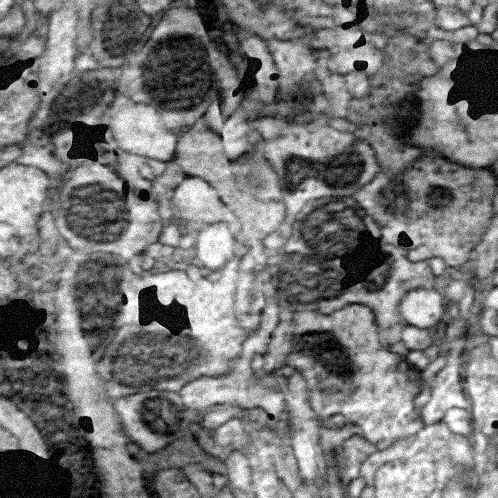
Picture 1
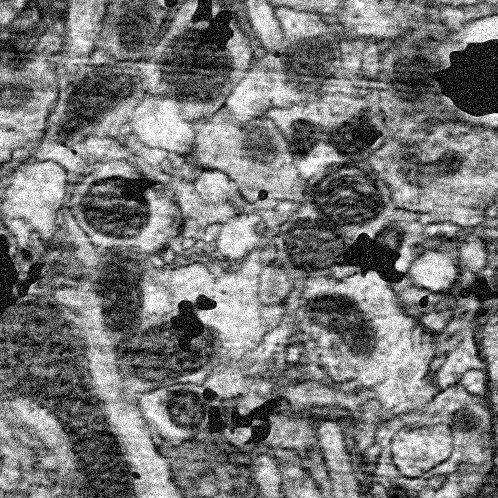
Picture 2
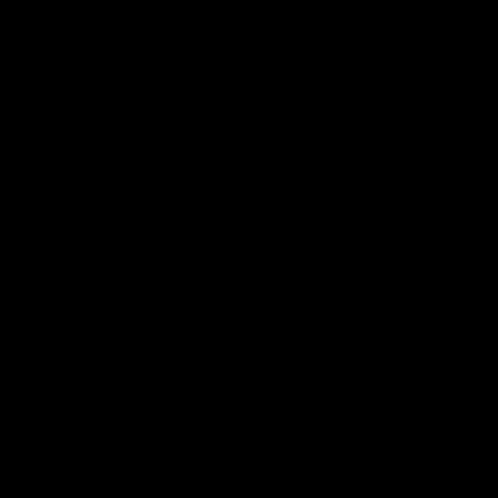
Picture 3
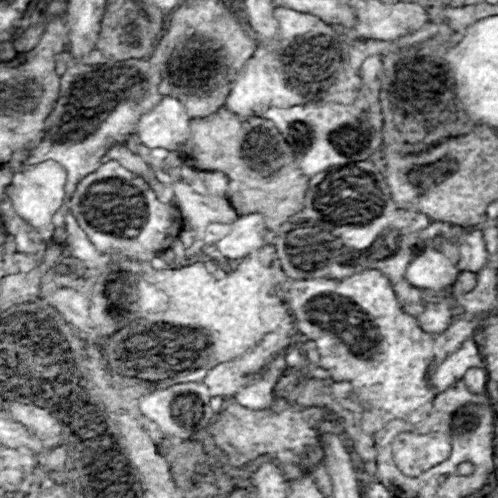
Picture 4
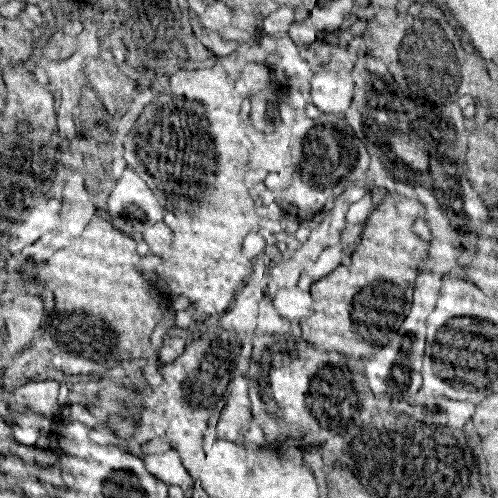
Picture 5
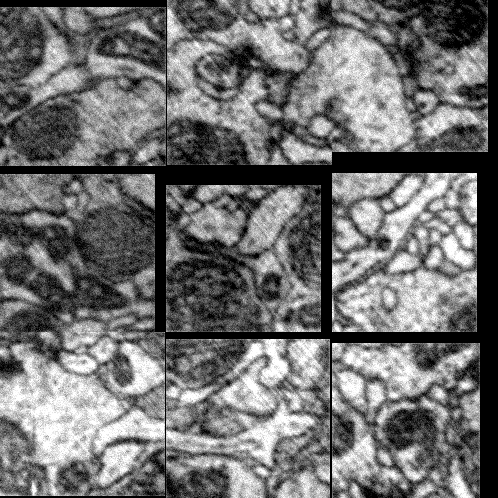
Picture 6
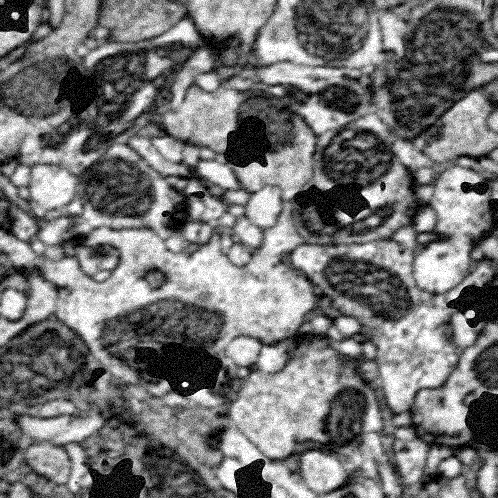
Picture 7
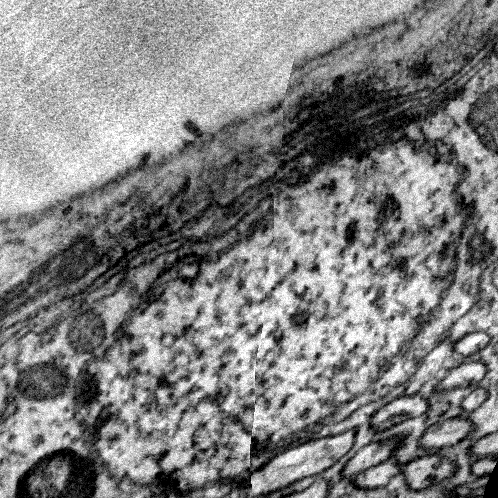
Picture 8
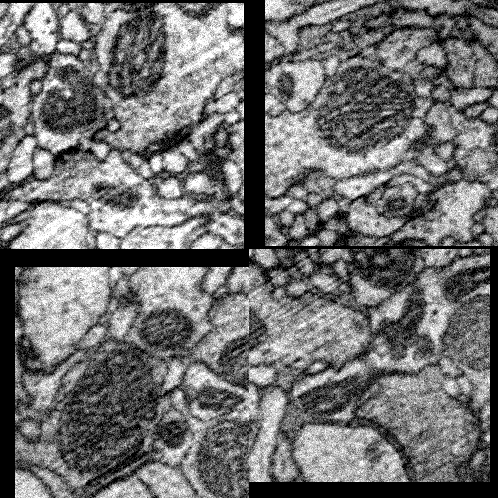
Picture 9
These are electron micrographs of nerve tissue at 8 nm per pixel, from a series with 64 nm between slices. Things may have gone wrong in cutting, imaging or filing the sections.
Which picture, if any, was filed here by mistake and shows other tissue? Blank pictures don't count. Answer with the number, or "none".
8

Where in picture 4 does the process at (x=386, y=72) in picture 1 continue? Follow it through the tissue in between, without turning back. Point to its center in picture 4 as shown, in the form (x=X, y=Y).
(x=417, y=101)

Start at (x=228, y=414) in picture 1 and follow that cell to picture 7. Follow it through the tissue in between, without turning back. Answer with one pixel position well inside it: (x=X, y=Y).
(x=272, y=359)

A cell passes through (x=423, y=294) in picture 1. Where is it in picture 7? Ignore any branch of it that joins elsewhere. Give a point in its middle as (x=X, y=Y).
(x=424, y=220)

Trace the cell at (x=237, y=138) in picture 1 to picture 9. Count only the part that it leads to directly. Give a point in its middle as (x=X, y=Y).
(x=235, y=458)

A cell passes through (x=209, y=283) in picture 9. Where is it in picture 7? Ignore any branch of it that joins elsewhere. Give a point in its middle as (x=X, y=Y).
(x=148, y=337)

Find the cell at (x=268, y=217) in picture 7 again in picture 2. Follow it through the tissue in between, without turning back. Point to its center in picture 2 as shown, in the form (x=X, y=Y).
(x=238, y=236)

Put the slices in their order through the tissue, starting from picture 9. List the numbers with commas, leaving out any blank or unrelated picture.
9, 6, 5, 7, 4, 2, 1

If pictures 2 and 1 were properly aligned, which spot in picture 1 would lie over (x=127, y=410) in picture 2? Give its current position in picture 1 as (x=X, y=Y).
(x=103, y=416)

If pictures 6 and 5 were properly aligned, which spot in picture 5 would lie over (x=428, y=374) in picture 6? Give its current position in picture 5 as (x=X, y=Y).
(x=178, y=392)

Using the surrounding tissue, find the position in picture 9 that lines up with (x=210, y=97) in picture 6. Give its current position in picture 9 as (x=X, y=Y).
(x=390, y=172)

